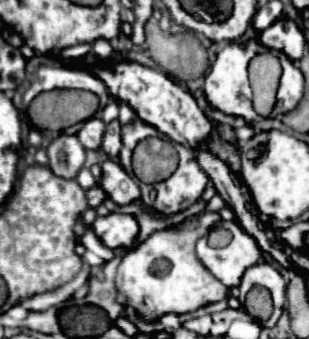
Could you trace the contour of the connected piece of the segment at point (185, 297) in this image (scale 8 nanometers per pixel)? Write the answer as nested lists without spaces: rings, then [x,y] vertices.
[[[201,212],[197,228],[165,228],[153,232],[145,242],[137,244],[131,252],[127,252],[117,268],[117,302],[121,306],[131,306],[145,322],[155,322],[163,314],[175,312],[195,312],[201,306],[225,300],[229,296],[229,288],[221,284],[197,258],[195,244],[201,236],[205,236],[211,226],[217,226],[219,214]]]

